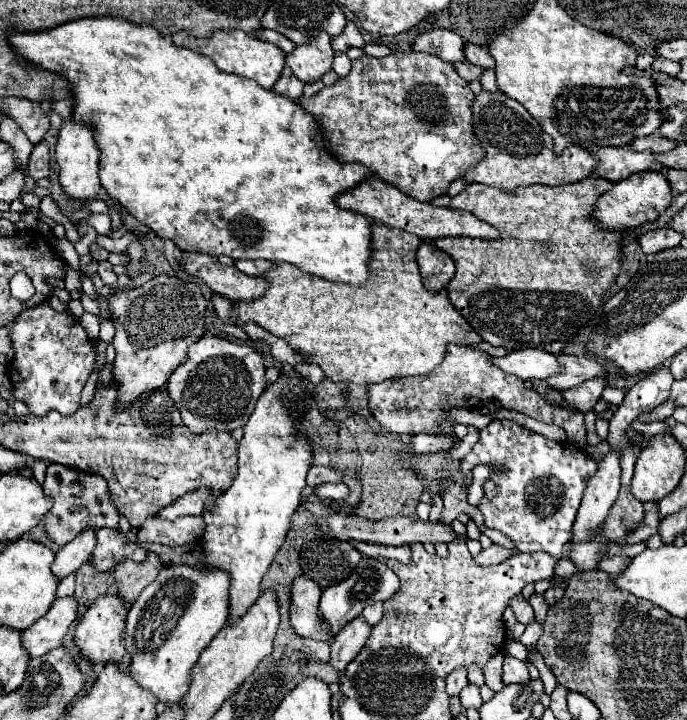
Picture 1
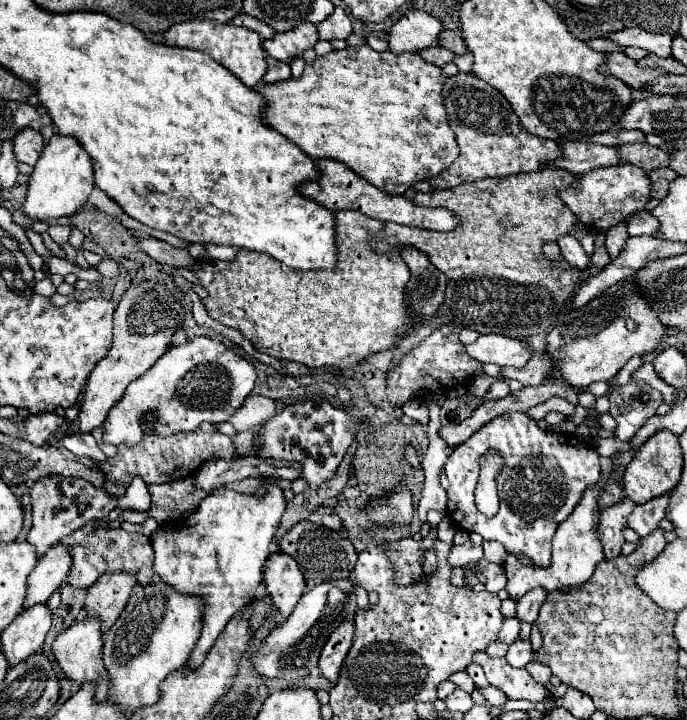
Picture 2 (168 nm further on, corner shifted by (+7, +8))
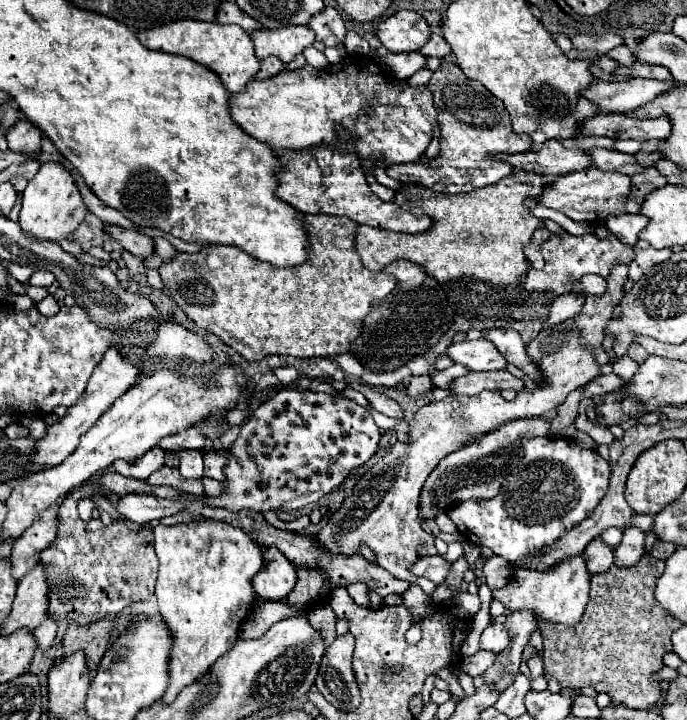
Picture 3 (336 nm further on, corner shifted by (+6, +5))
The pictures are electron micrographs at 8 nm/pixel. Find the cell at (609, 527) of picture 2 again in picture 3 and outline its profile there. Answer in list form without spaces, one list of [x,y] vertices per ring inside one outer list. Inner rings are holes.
[[[596,537],[588,543],[584,549],[584,555],[588,559],[588,571],[590,573],[602,573],[608,571],[610,565],[614,563],[614,547],[606,545],[602,537]]]

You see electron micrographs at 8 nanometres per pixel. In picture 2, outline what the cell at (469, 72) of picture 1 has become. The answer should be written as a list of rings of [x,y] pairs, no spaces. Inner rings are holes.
[[[435,46],[435,48],[425,48],[425,50],[421,50],[419,56],[421,56],[425,62],[429,62],[429,64],[443,66],[443,64],[451,62],[455,54],[449,52],[449,50],[445,50],[445,48],[437,48],[437,46]]]

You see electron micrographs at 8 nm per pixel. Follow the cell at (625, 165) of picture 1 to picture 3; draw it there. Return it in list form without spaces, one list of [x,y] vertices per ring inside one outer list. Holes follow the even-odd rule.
[[[550,139],[536,151],[502,155],[500,159],[510,163],[512,167],[518,167],[530,173],[540,173],[540,175],[566,175],[566,173],[584,171],[590,167],[590,155],[586,155],[586,151],[566,149],[556,139]]]

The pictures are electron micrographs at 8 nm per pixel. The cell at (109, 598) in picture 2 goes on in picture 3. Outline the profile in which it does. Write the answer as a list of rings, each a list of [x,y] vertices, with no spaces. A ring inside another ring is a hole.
[[[108,617],[108,619],[100,619],[98,623],[88,623],[86,627],[78,625],[78,623],[70,623],[66,633],[64,633],[64,655],[72,655],[78,649],[86,651],[86,663],[90,667],[90,671],[96,671],[110,635],[114,631],[114,627],[118,627],[118,617]]]

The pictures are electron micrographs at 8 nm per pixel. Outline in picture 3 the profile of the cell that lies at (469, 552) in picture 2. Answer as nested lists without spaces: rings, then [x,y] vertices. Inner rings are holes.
[[[434,555],[434,557],[422,557],[418,559],[418,563],[412,565],[412,573],[414,575],[422,575],[428,577],[430,581],[434,581],[436,585],[440,585],[444,581],[444,577],[450,571],[450,561],[446,561],[442,555]]]

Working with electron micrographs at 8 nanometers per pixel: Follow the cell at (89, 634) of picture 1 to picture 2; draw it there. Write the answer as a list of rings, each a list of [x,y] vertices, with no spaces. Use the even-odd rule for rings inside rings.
[[[81,620],[77,624],[73,624],[71,628],[67,628],[65,632],[61,632],[51,650],[55,654],[55,660],[59,664],[59,668],[65,672],[65,678],[73,680],[75,686],[83,686],[87,682],[95,684],[95,702],[105,702],[109,696],[109,678],[105,676],[105,666],[101,664],[101,620]]]

